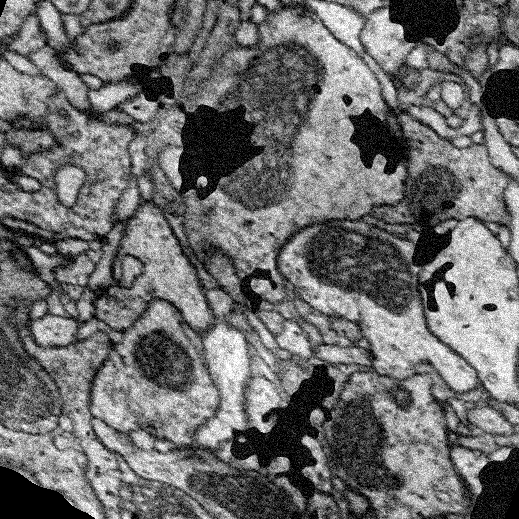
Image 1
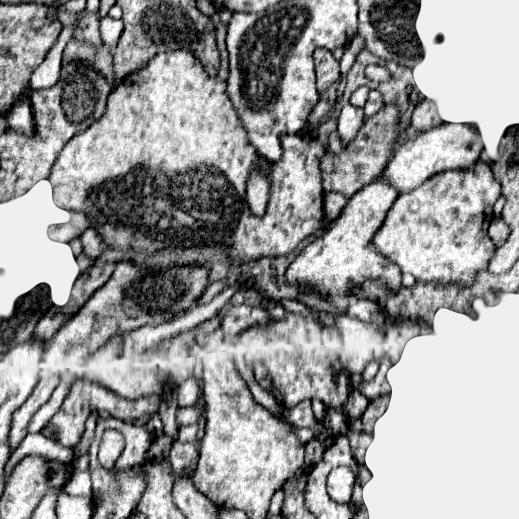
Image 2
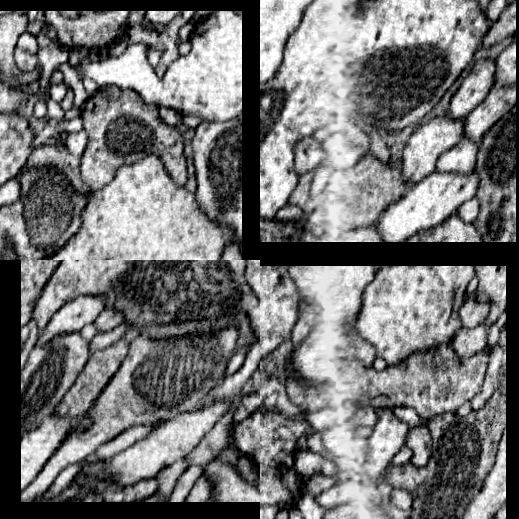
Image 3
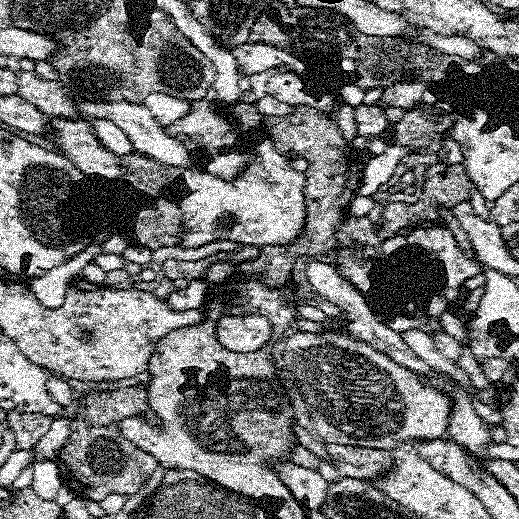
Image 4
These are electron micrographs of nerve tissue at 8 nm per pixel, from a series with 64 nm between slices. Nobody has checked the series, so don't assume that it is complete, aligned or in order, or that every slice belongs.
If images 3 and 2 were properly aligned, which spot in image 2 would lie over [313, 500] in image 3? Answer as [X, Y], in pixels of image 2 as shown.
[352, 395]

